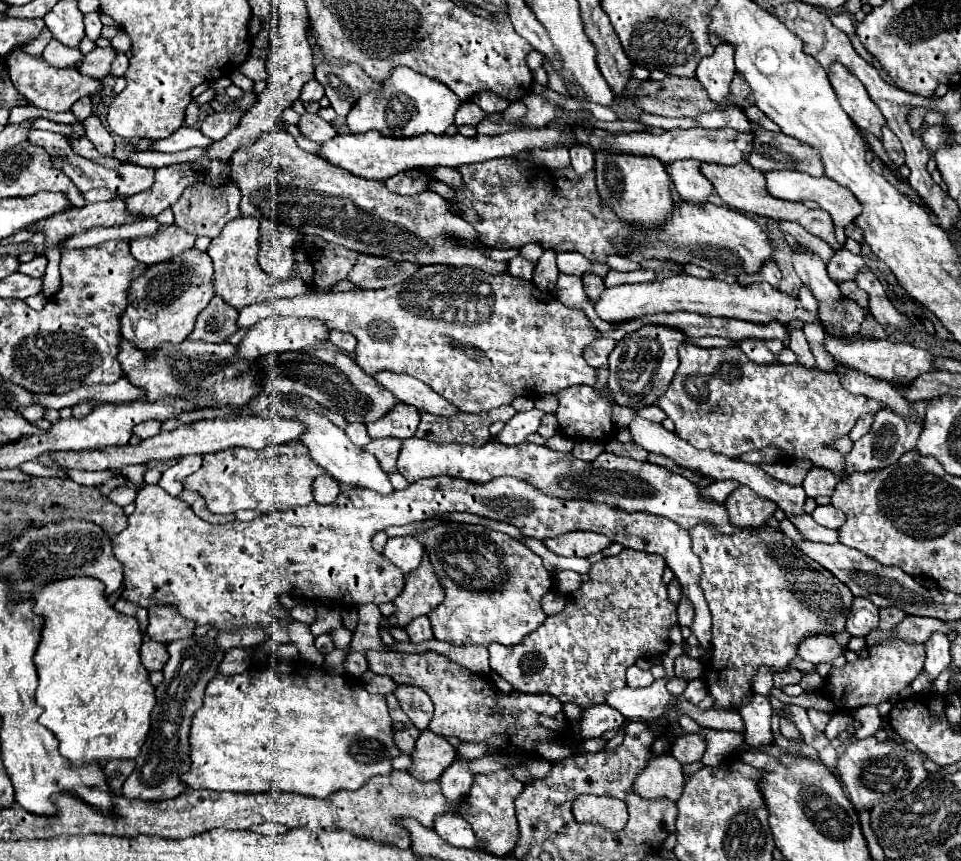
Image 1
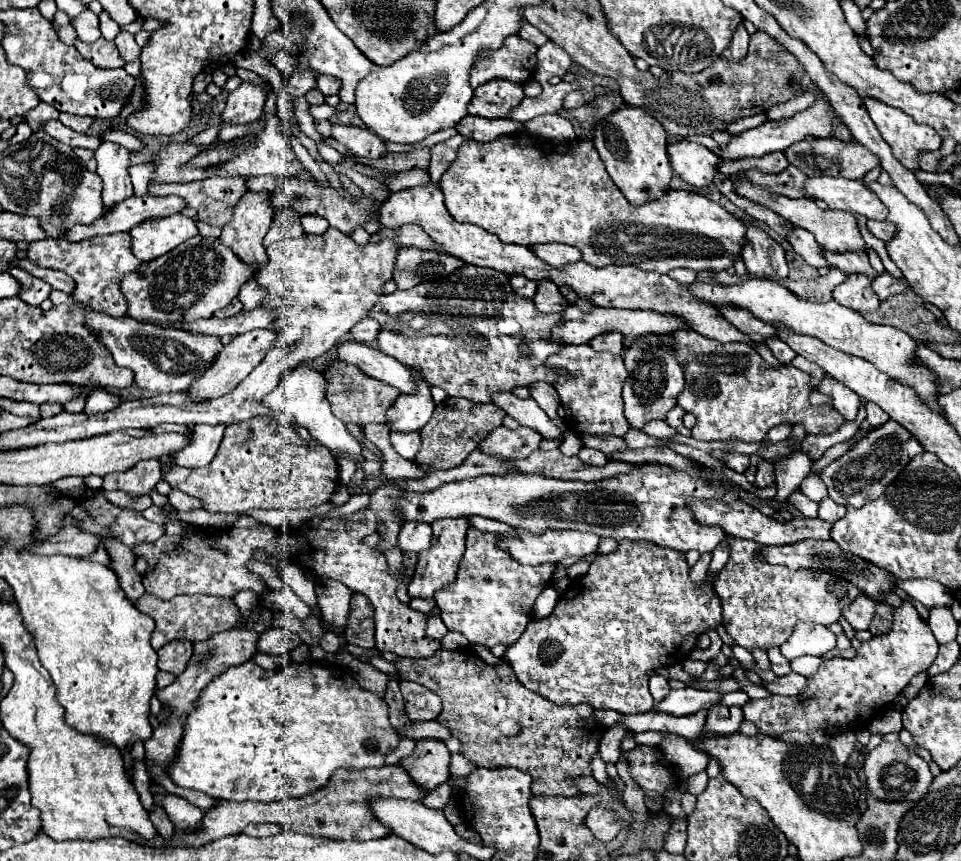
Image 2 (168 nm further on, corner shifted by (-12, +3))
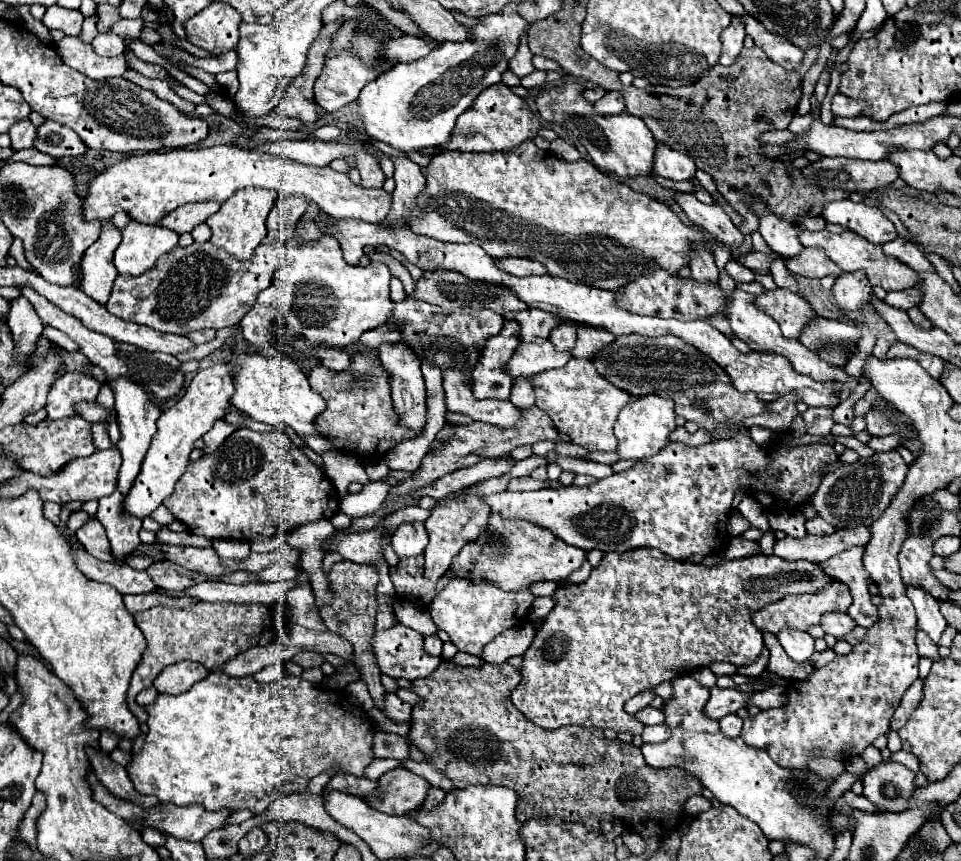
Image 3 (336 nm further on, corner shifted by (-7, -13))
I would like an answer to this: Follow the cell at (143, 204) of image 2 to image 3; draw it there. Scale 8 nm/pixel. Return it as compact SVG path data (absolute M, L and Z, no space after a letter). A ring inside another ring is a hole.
M196 202L196 204L184 204L182 208L176 208L174 212L168 212L162 220L158 220L158 226L170 228L174 232L190 232L200 222L206 222L208 216L218 212L220 204L214 202Z

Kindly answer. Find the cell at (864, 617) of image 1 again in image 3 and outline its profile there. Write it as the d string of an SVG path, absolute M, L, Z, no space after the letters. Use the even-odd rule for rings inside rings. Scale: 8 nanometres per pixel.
M828 612L826 616L822 616L822 624L820 624L820 626L824 628L826 634L832 634L832 636L836 636L836 638L840 640L840 638L846 636L850 630L854 630L856 622L854 622L848 614Z

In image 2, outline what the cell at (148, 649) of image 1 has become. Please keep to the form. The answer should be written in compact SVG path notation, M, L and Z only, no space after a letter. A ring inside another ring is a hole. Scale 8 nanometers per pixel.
M173 640L169 644L165 644L157 656L159 656L159 670L163 672L171 672L171 674L181 674L183 668L187 666L187 660L191 658L193 652L193 644L187 640Z

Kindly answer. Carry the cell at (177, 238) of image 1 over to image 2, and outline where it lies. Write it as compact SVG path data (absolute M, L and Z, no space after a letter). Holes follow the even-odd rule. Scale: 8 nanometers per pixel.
M173 214L165 218L145 220L143 224L131 228L131 250L141 262L155 260L165 252L173 250L181 242L197 236L195 220Z

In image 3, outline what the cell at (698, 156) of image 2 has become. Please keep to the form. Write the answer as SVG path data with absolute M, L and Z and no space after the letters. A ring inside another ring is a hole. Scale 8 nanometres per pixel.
M658 144L656 156L654 156L654 172L662 178L680 182L680 180L690 180L696 176L696 164L690 160L690 156L676 152L672 148L666 148L666 144Z

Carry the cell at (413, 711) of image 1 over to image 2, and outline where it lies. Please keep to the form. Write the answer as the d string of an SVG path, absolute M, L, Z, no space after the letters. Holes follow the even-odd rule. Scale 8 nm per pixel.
M399 680L399 688L401 688L403 700L405 700L407 716L413 722L427 722L427 720L435 720L439 716L441 700L431 690L423 688L417 682L409 682L409 680Z

